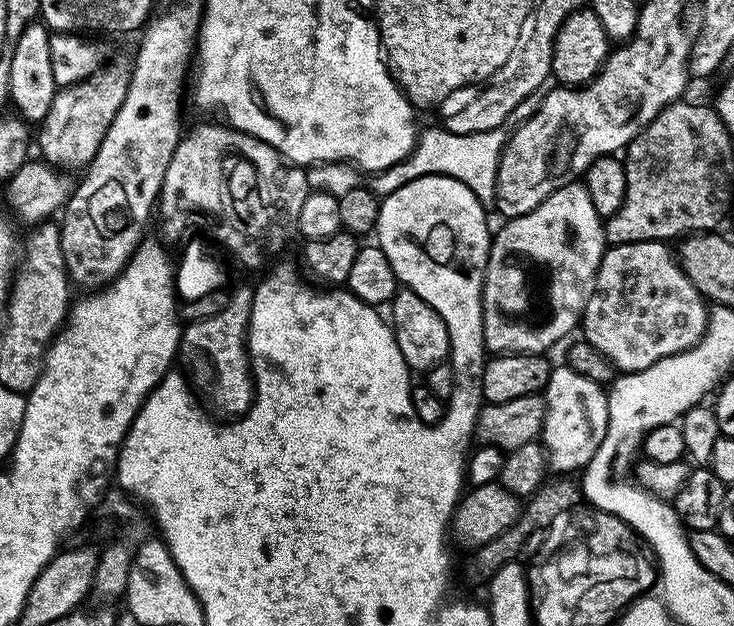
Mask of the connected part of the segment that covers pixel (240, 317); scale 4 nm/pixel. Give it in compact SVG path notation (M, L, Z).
M251 283L240 284L236 289L231 289L222 310L201 320L187 321L180 334L178 356L181 361L184 359L183 367L195 391L205 401L212 400L213 413L225 412L225 417L228 418L243 416L254 399L252 366L248 362L246 343L253 291Z

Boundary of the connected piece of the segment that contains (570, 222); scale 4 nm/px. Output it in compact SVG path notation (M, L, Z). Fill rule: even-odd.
M573 182L554 190L554 194L534 206L530 214L522 214L513 220L505 219L503 223L491 237L481 290L484 347L492 354L544 354L563 336L570 335L575 324L577 327L581 323L584 303L588 300L600 259L606 251L605 221L594 208L585 185Z

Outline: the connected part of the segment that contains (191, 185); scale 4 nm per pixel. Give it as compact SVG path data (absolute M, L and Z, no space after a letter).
M227 122L219 123L213 128L196 128L181 135L180 144L174 150L174 158L170 158L170 166L162 182L158 216L164 219L164 228L172 236L186 231L188 220L204 228L212 228L217 242L238 263L248 268L263 269L269 263L267 260L278 255L287 246L288 239L297 235L298 214L302 214L302 202L306 202L310 191L306 171L300 166L286 166L280 153L257 136L233 128Z

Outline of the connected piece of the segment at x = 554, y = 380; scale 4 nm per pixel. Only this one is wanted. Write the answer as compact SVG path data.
M567 366L553 367L544 397L542 445L547 453L547 467L556 474L579 473L602 446L608 425L608 394L596 381Z

